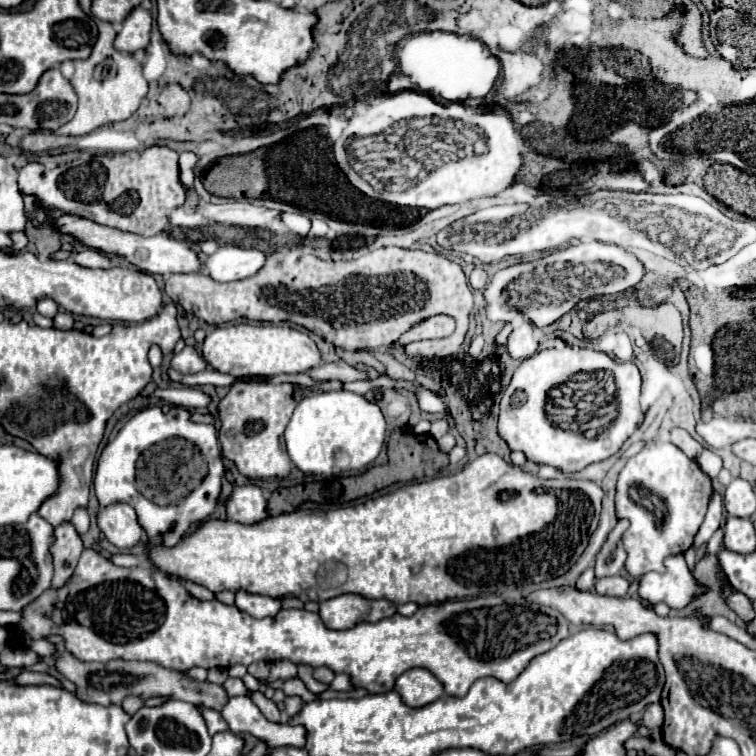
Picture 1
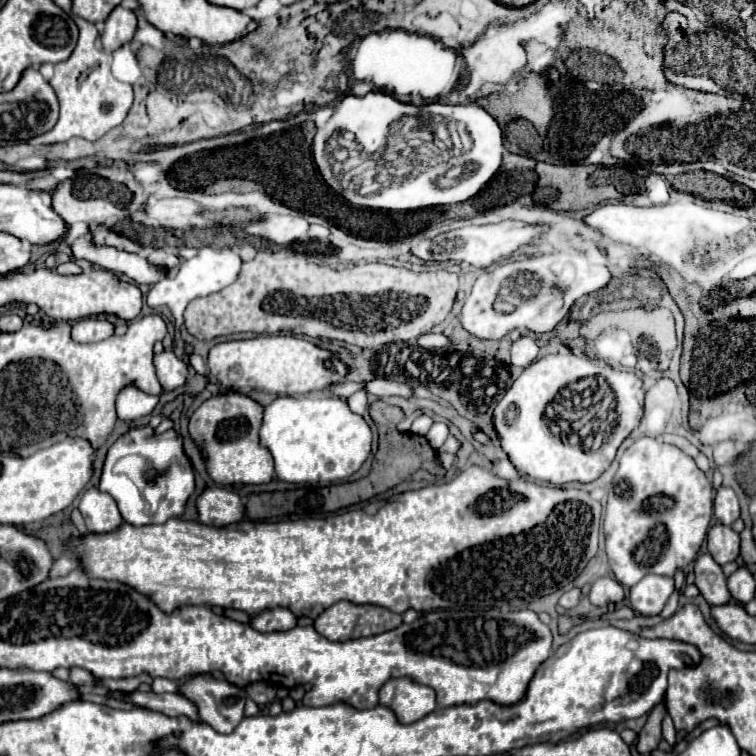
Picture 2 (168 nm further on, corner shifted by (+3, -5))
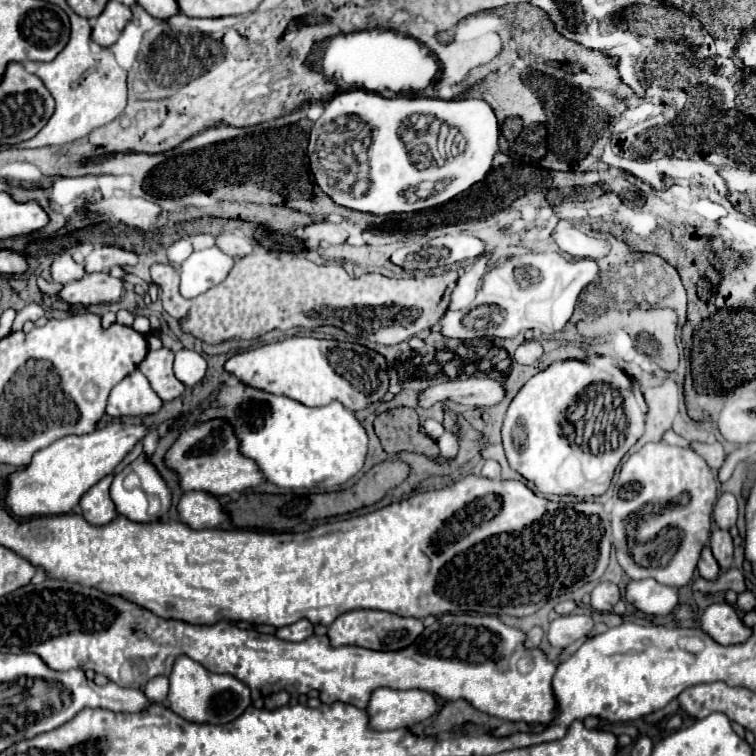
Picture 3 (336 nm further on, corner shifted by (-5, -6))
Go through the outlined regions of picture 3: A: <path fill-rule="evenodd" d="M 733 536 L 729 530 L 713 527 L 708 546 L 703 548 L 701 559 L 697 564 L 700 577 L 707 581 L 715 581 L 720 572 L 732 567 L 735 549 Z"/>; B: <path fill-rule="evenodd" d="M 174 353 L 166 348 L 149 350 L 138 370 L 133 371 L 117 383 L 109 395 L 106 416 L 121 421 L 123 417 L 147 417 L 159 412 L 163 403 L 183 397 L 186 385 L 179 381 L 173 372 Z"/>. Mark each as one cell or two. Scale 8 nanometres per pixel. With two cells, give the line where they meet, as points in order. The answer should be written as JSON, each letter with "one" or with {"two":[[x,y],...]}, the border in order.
{"A":{"two":[[709,545],[711,553],[721,570]]},"B":{"two":[[138,370],[150,386],[163,402]]}}

